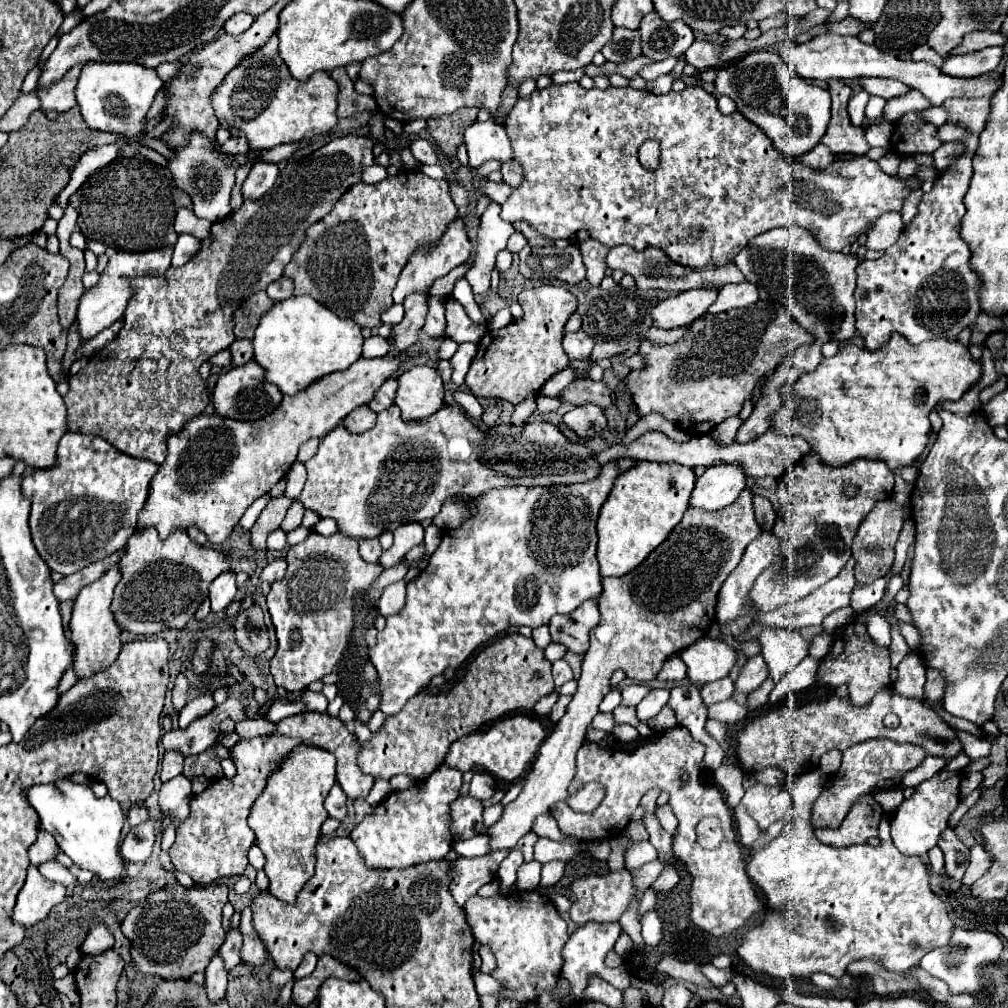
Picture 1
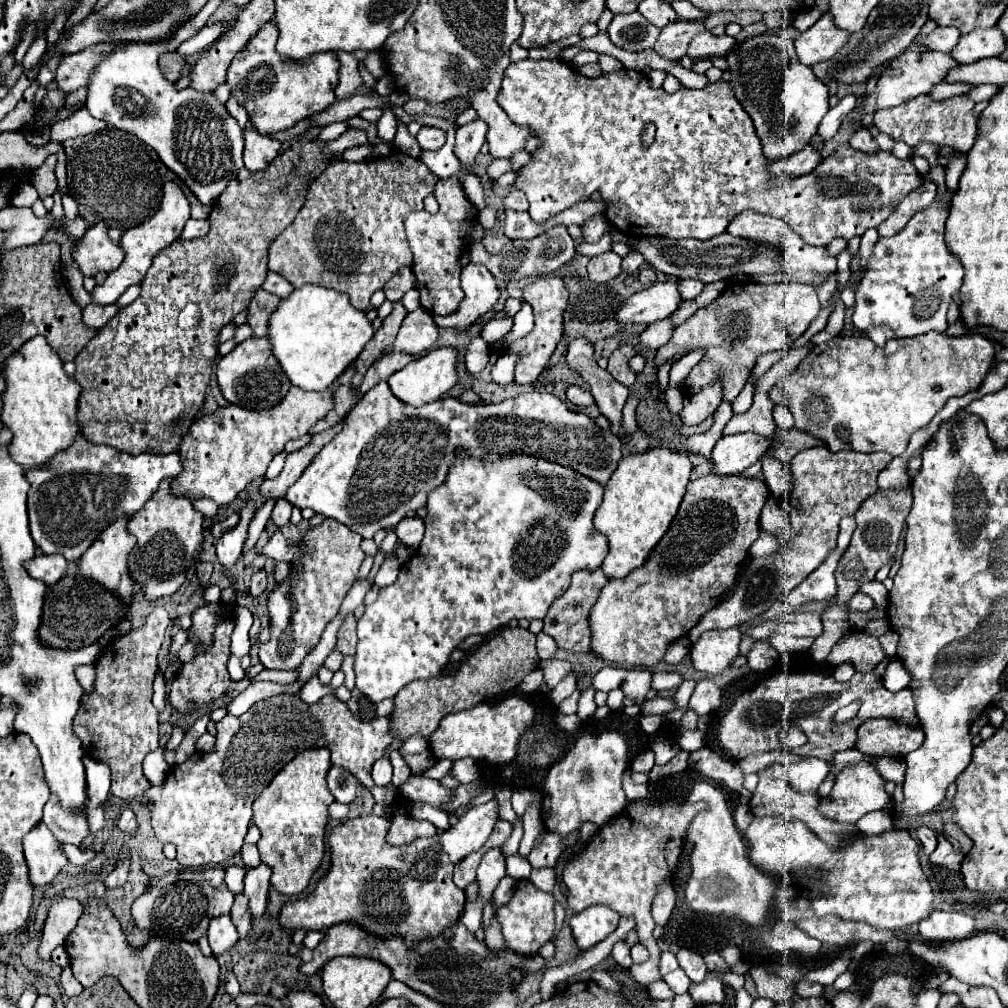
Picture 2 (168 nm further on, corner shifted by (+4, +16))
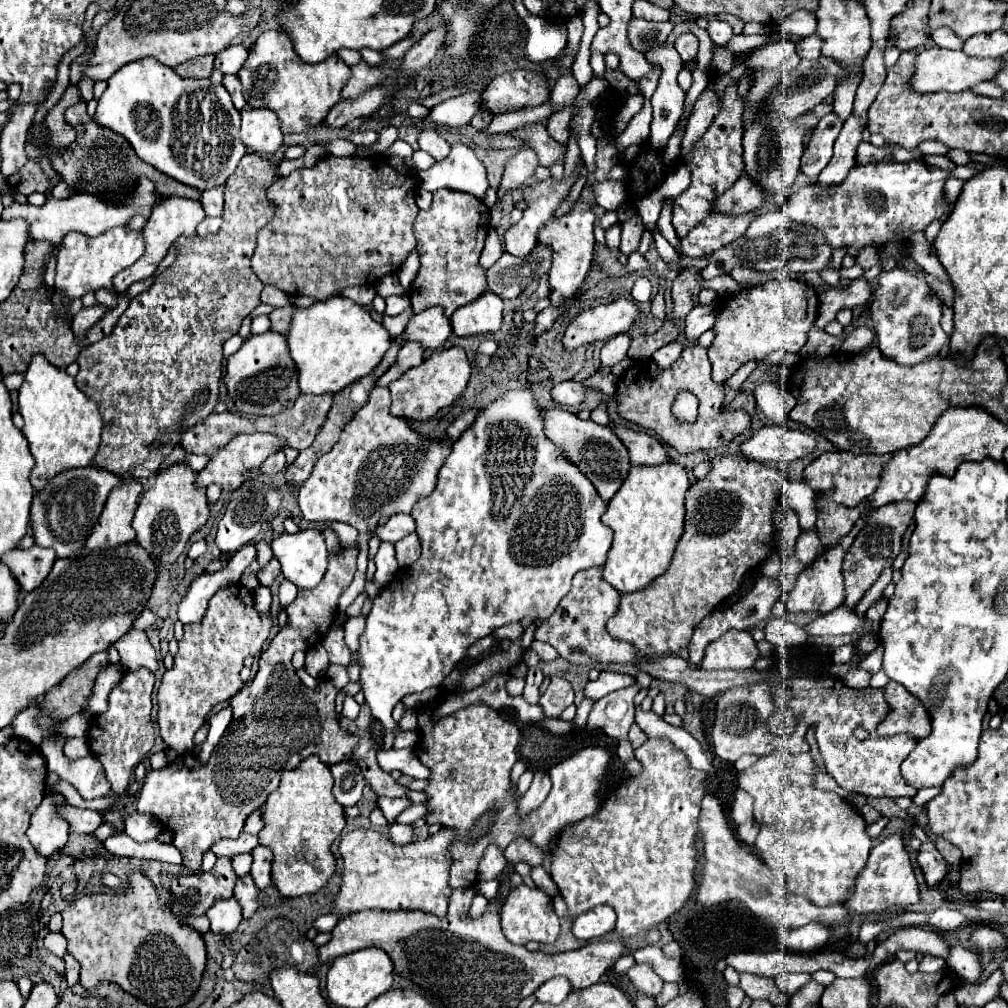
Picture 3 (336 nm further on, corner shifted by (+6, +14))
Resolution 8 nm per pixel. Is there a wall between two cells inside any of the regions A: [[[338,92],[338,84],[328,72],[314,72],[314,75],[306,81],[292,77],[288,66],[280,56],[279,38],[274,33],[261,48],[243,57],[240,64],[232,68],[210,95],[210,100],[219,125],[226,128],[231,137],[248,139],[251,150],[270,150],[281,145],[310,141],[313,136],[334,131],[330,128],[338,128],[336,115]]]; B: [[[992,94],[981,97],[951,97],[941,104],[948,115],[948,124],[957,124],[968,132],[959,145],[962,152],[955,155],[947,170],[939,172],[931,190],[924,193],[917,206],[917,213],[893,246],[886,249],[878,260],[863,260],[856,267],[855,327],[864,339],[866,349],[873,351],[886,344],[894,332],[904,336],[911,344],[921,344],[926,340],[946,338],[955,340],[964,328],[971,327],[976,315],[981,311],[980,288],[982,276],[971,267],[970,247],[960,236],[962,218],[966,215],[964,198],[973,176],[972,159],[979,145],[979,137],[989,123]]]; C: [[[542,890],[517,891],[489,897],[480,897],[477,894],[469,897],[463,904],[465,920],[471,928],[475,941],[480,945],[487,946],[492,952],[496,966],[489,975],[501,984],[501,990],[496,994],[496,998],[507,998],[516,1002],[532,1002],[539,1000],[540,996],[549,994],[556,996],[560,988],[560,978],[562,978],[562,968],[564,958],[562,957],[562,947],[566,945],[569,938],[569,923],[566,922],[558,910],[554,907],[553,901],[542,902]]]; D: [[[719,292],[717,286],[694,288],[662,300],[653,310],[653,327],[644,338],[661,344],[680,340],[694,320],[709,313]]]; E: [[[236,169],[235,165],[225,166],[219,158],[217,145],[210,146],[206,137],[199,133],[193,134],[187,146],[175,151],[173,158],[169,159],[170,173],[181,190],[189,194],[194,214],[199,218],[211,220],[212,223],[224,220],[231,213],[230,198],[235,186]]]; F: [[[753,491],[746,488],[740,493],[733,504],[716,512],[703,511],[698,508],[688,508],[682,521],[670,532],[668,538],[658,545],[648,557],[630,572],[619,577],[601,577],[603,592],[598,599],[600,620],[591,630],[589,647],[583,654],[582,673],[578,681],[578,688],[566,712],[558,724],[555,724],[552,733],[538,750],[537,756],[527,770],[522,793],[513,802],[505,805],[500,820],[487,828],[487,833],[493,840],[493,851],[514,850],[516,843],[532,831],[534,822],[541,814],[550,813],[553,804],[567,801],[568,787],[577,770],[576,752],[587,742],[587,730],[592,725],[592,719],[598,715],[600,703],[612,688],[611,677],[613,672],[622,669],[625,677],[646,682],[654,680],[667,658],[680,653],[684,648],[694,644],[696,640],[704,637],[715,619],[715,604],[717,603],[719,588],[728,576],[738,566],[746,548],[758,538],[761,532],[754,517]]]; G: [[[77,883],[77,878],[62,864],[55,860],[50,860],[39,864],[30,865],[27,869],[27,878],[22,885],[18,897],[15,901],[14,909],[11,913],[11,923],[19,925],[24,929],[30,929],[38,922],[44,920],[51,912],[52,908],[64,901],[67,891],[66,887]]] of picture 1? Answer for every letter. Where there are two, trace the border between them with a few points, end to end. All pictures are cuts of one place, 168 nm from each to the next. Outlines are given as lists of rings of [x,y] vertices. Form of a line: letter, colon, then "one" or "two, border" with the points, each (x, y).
A: one
B: one
C: one
D: two, border (653, 327), (670, 328), (686, 327)
E: one
F: one
G: two, border (37, 867), (39, 873), (45, 879), (57, 882), (65, 887)

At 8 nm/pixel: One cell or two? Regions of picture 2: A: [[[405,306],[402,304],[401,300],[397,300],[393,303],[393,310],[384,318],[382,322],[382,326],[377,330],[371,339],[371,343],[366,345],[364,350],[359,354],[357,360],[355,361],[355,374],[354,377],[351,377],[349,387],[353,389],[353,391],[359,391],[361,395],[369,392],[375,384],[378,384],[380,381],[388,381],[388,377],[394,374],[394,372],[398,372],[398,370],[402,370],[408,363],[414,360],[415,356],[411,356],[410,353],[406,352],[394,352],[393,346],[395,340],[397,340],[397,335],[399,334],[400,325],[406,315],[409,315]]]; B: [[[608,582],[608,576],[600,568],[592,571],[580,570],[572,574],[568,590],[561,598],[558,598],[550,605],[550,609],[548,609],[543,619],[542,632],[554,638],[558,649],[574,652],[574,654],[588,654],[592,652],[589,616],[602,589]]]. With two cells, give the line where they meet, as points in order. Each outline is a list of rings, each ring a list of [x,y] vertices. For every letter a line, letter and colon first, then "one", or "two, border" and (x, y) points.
A: two, border (393, 351), (375, 362), (365, 372), (359, 390)
B: one

